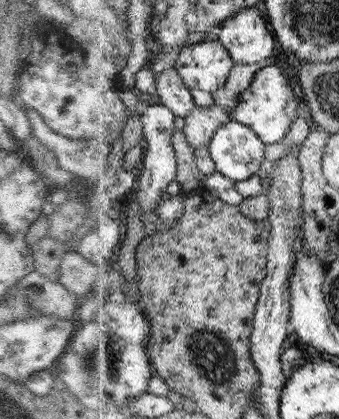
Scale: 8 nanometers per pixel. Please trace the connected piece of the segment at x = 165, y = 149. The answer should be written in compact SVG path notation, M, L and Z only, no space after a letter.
M165 104L151 105L143 115L144 134L141 138L148 141L148 147L145 149L143 162L138 170L140 177L140 189L138 192L140 208L127 218L127 236L118 258L125 259L129 251L138 242L138 237L144 237L149 231L155 231L157 225L161 223L161 214L157 212L157 209L163 203L165 193L169 191L169 185L178 179L178 157L175 145L173 145L173 137L176 132L175 120L177 120L177 117L175 112Z

